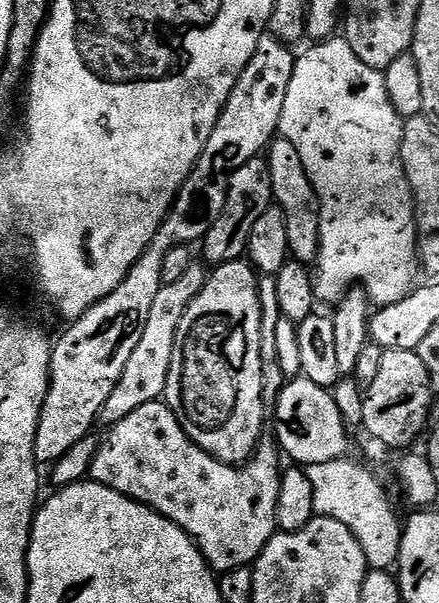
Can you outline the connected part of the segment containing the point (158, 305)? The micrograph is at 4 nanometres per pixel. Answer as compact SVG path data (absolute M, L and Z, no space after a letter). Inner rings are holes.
M193 261L182 277L160 286L158 297L154 297L154 305L150 305L150 317L146 317L146 329L142 329L142 337L138 337L138 345L134 353L130 353L130 361L126 361L126 369L122 369L122 377L118 385L114 385L114 393L106 397L106 405L102 405L99 422L111 425L130 417L134 409L142 409L142 405L157 402L166 389L166 381L170 377L170 361L174 361L174 341L178 337L178 325L194 297L204 288L206 267L203 262Z

